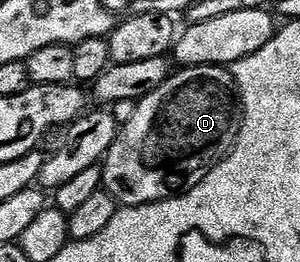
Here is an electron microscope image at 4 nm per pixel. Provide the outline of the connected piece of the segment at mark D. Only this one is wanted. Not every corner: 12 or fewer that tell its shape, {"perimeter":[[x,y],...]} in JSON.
{"perimeter":[[180,67],[102,160],[122,207],[182,195],[241,122],[229,68]]}

